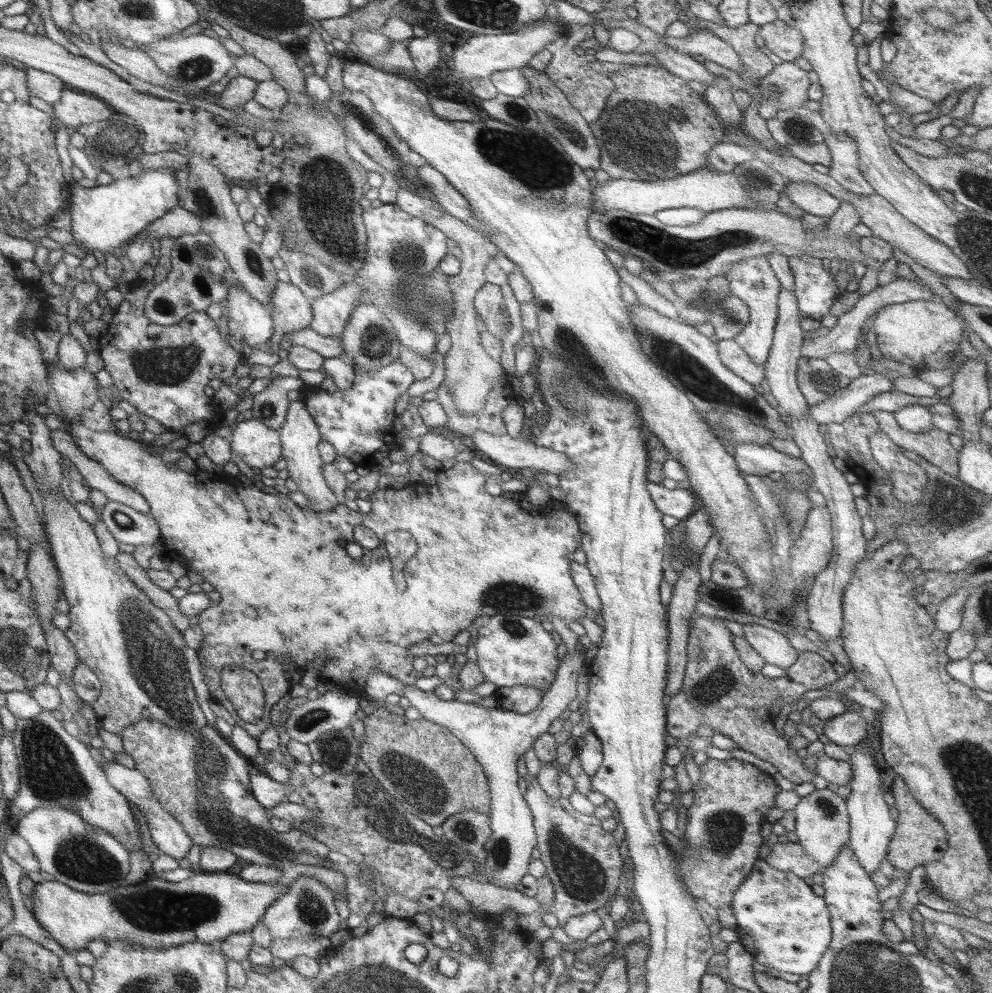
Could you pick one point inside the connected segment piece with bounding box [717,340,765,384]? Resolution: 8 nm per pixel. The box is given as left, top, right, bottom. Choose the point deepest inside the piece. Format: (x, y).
(730, 355)

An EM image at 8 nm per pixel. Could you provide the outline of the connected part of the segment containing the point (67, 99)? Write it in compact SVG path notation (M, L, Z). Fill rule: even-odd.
M71 88L61 92L61 98L51 106L51 110L63 128L73 128L73 130L79 126L107 120L113 114L113 110L101 100L75 92Z

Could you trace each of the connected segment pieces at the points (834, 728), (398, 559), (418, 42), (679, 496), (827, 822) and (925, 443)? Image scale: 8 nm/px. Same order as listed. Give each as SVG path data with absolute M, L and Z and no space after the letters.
M843 712L837 718L831 718L823 724L823 734L821 740L829 744L837 744L841 748L851 748L861 744L861 740L867 736L865 732L869 730L869 724L863 722L861 714L857 712Z
M389 532L383 540L385 546L385 560L391 564L391 582L395 592L405 592L405 578L403 568L409 558L417 552L417 542L407 532Z
M437 30L427 32L427 36L423 38L409 38L407 40L407 50L409 56L415 64L415 72L421 80L427 80L427 74L431 70L435 70L441 64L441 56L439 56L439 48L443 46Z
M649 484L647 486L651 500L655 504L655 508L665 514L665 516L673 516L677 520L681 518L689 518L691 512L695 510L695 494L691 494L689 490L667 490L663 488L663 484Z
M827 788L823 790L813 790L807 796L801 796L797 806L793 808L795 816L795 830L791 832L791 838L803 848L807 856L811 856L817 862L817 870L821 872L825 866L833 864L837 852L849 844L849 814L845 808L845 800L829 792Z
M875 412L873 414L879 430L893 440L901 450L913 452L917 456L921 456L923 460L927 460L929 464L941 468L941 472L949 474L949 476L957 476L959 474L959 464L957 464L957 450L951 448L951 444L947 442L947 432L941 430L929 430L925 434L915 434L915 432L907 432L903 430L893 414L883 414L883 412Z

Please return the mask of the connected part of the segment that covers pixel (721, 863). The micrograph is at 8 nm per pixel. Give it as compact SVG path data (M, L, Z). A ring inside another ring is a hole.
M729 758L729 760L707 760L705 764L699 764L699 782L693 784L689 790L693 794L693 802L687 808L687 824L683 834L675 832L677 840L681 842L681 850L675 852L671 846L667 850L673 854L677 862L677 872L683 880L683 886L689 890L693 900L703 900L709 904L709 912L713 914L715 922L719 922L721 928L737 930L737 922L733 916L733 894L741 886L741 882L753 872L755 862L759 860L759 846L763 844L759 836L759 826L765 822L765 814L773 808L773 798L781 792L771 776L761 774L755 766Z

